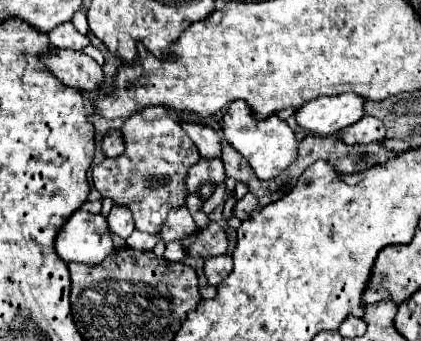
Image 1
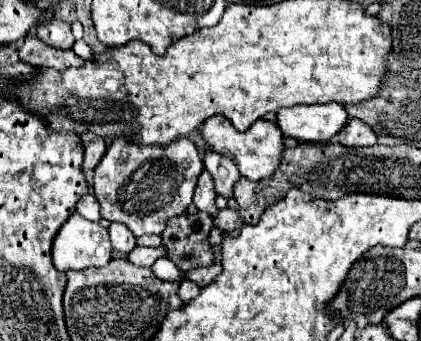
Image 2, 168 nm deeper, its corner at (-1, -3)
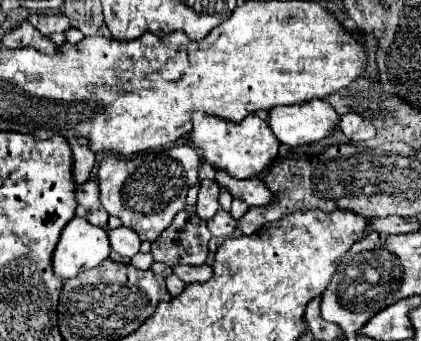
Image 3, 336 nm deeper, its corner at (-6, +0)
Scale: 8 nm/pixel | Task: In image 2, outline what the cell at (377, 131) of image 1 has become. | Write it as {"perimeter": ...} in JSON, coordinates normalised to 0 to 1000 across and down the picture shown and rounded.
{"perimeter":[[[834,346],[824,375],[805,387],[805,416],[815,428],[886,428],[895,422],[895,393],[853,346]]]}

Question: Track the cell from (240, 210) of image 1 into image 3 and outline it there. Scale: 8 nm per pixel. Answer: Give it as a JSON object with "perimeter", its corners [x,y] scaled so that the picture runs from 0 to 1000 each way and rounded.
{"perimeter":[[[518,613],[513,630],[494,648],[494,672],[508,695],[546,695],[556,677],[561,677],[561,648],[546,636],[542,619],[532,613]]]}

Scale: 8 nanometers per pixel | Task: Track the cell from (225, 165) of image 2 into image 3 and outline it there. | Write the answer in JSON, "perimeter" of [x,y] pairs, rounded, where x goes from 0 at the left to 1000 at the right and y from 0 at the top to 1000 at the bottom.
{"perimeter":[[[513,501],[513,531],[518,531],[523,543],[542,548],[546,566],[551,566],[561,584],[584,589],[594,607],[641,595],[641,589],[637,589],[637,584],[641,584],[641,554],[637,554],[627,537],[618,537],[613,525],[608,525],[608,531],[565,531],[565,525],[542,519],[537,507]]]}

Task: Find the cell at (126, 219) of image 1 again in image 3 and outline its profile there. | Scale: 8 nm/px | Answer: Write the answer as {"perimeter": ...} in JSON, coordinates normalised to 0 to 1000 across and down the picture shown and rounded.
{"perimeter":[[[280,666],[280,672],[257,672],[257,701],[266,736],[276,736],[285,754],[314,754],[333,736],[333,701],[314,672],[304,666]]]}

